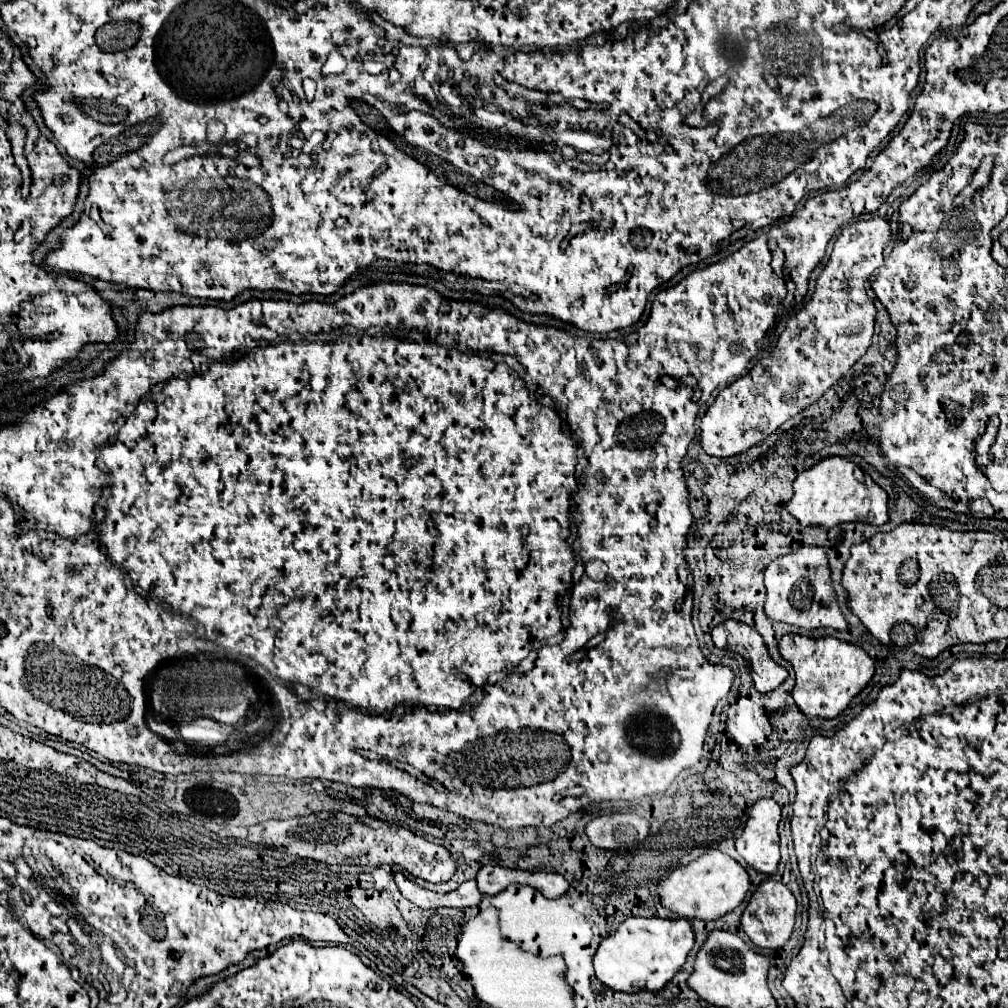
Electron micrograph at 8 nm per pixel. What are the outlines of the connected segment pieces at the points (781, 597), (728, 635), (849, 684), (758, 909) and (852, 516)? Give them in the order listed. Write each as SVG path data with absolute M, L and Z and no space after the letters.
M800 546L798 550L778 556L770 562L764 574L768 618L788 622L802 628L846 628L846 618L840 610L836 592L832 588L832 572L828 566L828 554L822 546Z
M724 620L712 630L712 640L714 646L730 648L748 660L758 692L772 692L786 680L788 670L772 660L762 636L752 626L738 620Z
M784 634L780 640L780 654L792 662L796 672L792 698L798 708L810 718L836 718L874 676L874 660L868 656L868 652L834 636L814 640L800 634Z
M766 878L764 882L760 882L756 892L752 894L746 910L742 912L740 922L742 922L742 930L746 932L746 936L756 946L760 946L760 948L782 948L794 930L796 898L788 890L788 886L784 886L782 882L778 882L774 878Z
M826 456L820 458L812 468L798 472L794 480L794 496L786 508L804 526L834 526L840 522L888 522L888 494L870 478L866 470L862 470L846 456Z

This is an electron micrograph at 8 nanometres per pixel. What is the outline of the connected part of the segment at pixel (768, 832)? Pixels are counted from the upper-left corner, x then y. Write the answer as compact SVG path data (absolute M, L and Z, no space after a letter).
M762 798L750 808L744 830L736 840L736 850L748 866L766 876L772 876L780 862L778 822L780 806L772 798Z

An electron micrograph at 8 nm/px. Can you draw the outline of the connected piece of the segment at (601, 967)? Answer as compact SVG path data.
M628 918L600 944L594 956L596 978L620 992L660 992L684 968L692 946L694 932L684 918Z

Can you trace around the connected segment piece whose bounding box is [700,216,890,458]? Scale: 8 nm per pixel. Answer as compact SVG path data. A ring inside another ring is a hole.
M874 216L870 220L858 220L842 228L840 236L834 242L832 256L816 280L816 290L812 298L804 304L800 312L796 312L788 320L776 348L764 360L760 360L748 372L748 376L742 376L734 384L726 386L718 394L716 402L704 414L700 422L702 430L700 438L706 454L728 458L762 442L764 438L768 438L768 434L778 430L786 420L790 420L810 404L818 402L824 396L824 392L838 382L838 376L846 374L848 368L852 368L856 360L866 354L874 334L874 318L876 318L876 306L872 296L868 296L866 284L874 274L874 270L882 266L882 252L886 248L886 242L890 242L890 224L886 218L880 216Z

